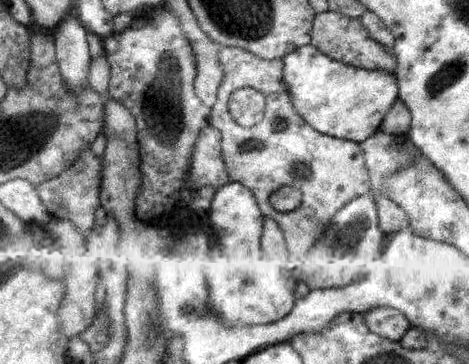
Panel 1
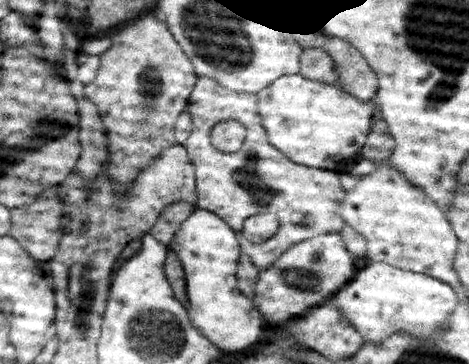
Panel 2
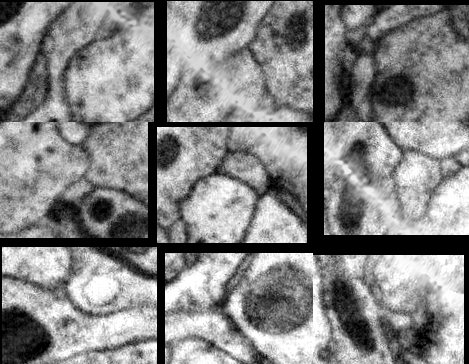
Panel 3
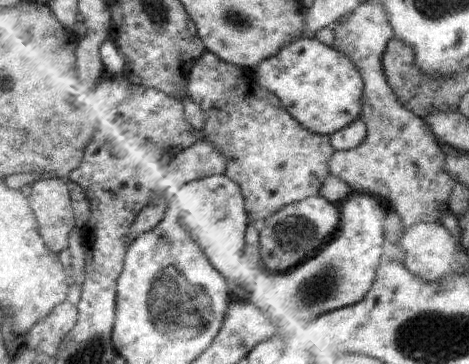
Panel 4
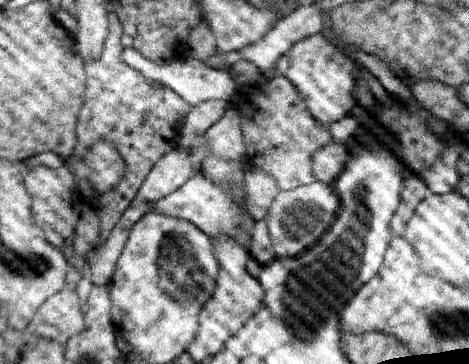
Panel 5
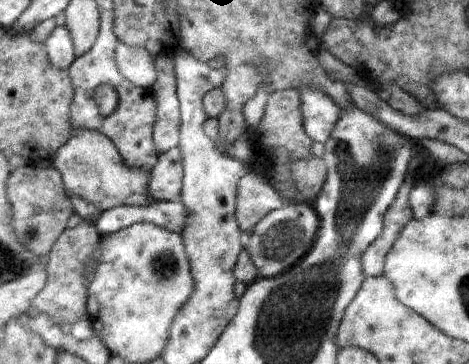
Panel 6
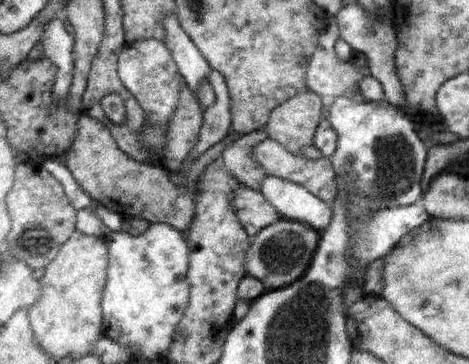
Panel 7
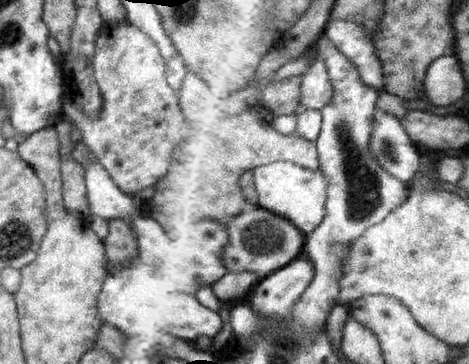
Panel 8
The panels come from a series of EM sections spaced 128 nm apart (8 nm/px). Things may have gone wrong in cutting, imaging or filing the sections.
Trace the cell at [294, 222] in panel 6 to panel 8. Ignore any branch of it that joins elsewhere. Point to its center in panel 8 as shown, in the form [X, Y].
[261, 243]

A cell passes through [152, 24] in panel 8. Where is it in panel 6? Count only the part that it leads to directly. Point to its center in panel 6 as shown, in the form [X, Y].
[213, 242]

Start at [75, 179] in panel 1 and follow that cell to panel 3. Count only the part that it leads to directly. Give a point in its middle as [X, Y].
[416, 177]

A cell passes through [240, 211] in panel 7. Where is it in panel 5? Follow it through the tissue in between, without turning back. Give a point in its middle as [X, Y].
[261, 190]

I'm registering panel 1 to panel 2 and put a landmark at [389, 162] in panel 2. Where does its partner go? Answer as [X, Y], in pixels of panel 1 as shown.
[406, 131]

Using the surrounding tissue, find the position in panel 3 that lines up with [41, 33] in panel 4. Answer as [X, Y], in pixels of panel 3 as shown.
[418, 31]

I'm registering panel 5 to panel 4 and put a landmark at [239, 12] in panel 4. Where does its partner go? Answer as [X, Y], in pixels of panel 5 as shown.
[244, 2]

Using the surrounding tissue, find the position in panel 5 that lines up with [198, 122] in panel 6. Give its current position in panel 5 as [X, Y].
[202, 108]

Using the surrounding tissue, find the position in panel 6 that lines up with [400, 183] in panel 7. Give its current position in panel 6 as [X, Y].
[388, 171]

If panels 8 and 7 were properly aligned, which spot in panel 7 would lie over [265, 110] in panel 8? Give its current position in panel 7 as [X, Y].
[275, 127]

